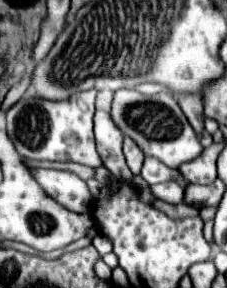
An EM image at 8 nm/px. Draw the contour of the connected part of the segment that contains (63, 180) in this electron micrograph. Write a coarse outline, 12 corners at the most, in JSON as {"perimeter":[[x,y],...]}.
{"perimeter":[[33,169],[41,189],[63,207],[89,213],[85,181],[57,169]]}

